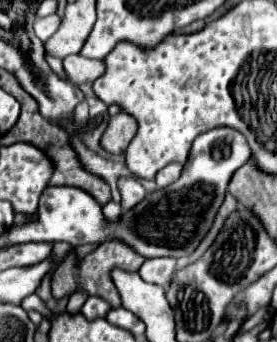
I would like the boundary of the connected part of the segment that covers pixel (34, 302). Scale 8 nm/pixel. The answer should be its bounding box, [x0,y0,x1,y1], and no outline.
[21,294,53,318]

